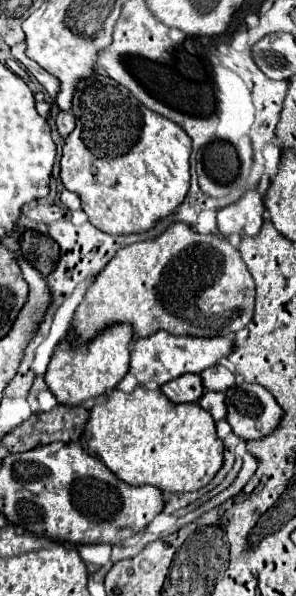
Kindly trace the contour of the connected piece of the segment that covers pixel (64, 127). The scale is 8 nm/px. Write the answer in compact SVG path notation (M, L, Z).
M58 112L56 126L58 126L60 136L66 138L74 130L74 116L72 116L72 112Z

